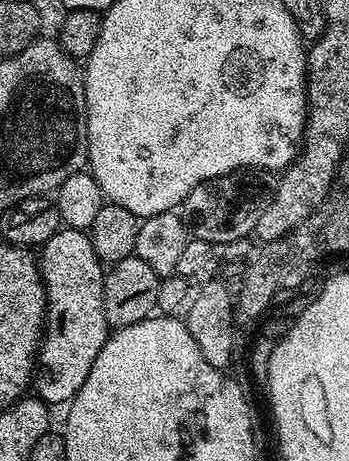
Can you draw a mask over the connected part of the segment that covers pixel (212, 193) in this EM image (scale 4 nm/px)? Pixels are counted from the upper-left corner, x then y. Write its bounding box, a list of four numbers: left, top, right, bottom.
[178,168,274,248]

